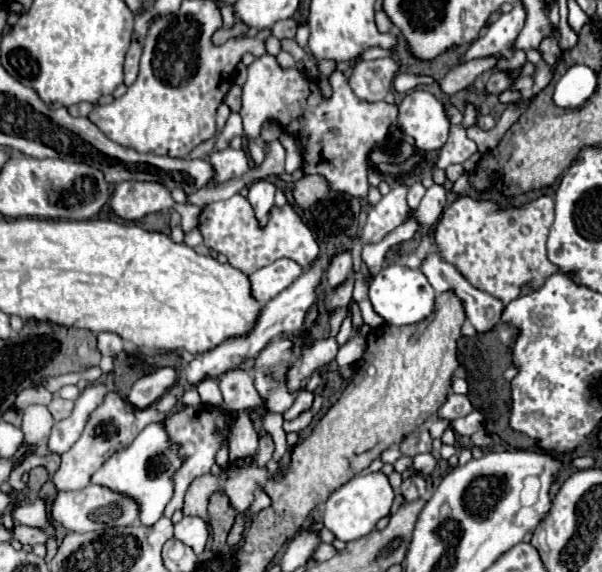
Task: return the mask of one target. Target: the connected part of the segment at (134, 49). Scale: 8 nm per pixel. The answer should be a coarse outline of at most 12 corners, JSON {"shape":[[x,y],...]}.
{"shape":[[131,42],[125,56],[125,86],[131,86],[139,72],[141,44]]}

